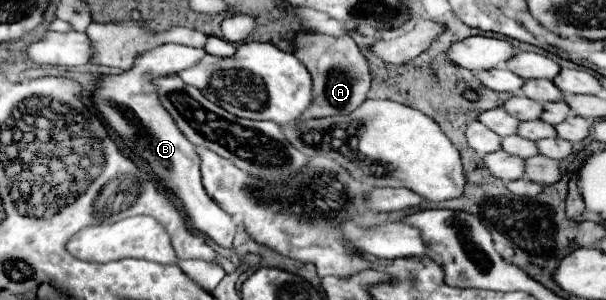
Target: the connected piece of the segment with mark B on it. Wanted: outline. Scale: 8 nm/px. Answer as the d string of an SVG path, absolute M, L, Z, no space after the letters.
M165 44L165 46L159 46L157 50L149 50L141 58L137 58L131 70L115 74L115 76L105 76L99 82L99 90L95 92L93 102L97 112L105 116L113 132L125 140L133 160L139 166L151 170L153 172L151 176L157 182L161 182L165 190L171 188L181 198L191 218L191 224L199 232L213 238L219 246L231 248L233 236L235 236L235 222L207 196L201 184L201 172L199 172L201 160L199 160L197 148L185 138L185 134L179 130L171 114L163 108L157 94L157 86L153 86L155 78L179 74L181 70L195 66L205 54L207 54L205 50L179 46L179 44Z

